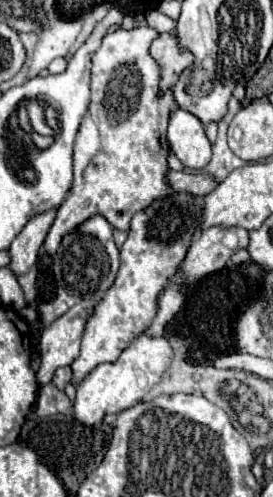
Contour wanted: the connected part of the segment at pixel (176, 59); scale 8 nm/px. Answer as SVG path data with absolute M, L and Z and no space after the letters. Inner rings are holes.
M160 34L150 46L150 56L158 62L160 68L160 96L168 92L178 82L182 70L194 62L186 50L178 50L178 40L174 34Z

